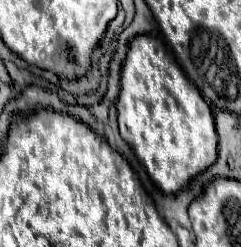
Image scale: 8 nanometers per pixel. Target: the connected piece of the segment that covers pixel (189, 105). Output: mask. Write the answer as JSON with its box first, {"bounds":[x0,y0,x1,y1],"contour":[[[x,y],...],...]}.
{"bounds":[116,34,216,194],"contour":[[[138,34],[130,42],[116,108],[122,138],[134,148],[138,160],[164,194],[180,192],[190,178],[204,172],[216,160],[212,110],[162,40]]]}

